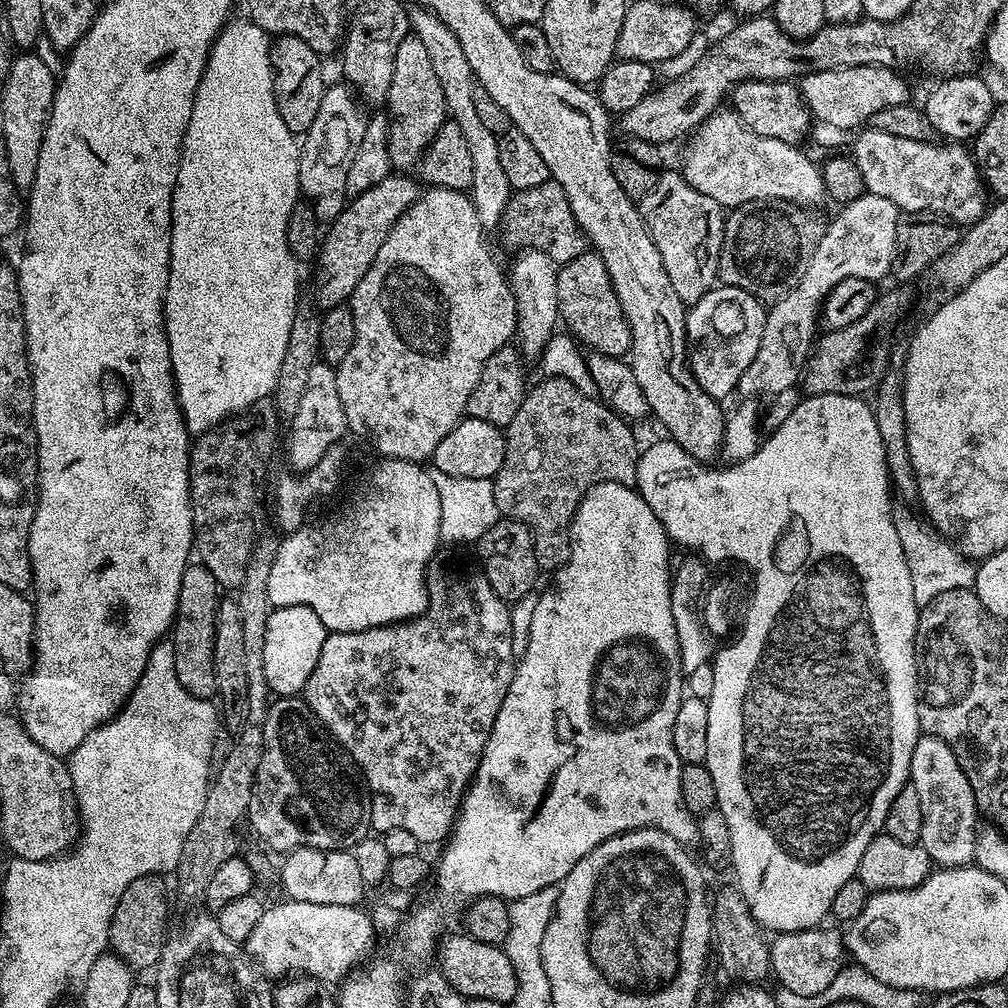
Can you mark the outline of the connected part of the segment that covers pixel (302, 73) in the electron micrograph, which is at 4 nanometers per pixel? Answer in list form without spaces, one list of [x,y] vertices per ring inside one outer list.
[[[276,36],[272,40],[272,81],[274,98],[282,122],[294,134],[303,134],[310,130],[314,118],[318,115],[318,105],[326,87],[326,79],[320,73],[321,53],[315,52],[302,38],[297,36]]]

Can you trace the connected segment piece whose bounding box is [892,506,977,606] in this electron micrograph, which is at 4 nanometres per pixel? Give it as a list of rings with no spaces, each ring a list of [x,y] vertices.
[[[893,507],[892,517],[898,530],[898,542],[902,542],[902,554],[906,554],[906,566],[910,566],[910,586],[914,586],[916,605],[929,604],[938,598],[938,594],[946,594],[950,590],[972,588],[976,582],[977,565],[967,556],[961,556],[943,536],[932,531],[925,521],[918,522],[908,508],[911,507]]]

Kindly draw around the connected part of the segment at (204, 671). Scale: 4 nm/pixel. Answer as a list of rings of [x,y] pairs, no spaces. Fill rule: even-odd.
[[[199,562],[189,563],[182,574],[182,586],[178,590],[178,606],[176,607],[176,621],[170,629],[170,639],[174,646],[174,670],[178,674],[178,682],[190,694],[207,700],[217,695],[214,670],[214,640],[215,640],[215,616],[222,601],[222,589],[220,583]]]

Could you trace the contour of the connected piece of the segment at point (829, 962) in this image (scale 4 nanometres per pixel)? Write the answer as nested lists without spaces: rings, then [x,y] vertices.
[[[817,926],[806,931],[777,933],[769,943],[771,954],[770,970],[777,978],[777,985],[792,994],[803,997],[820,994],[830,986],[831,980],[844,966],[846,949],[843,943],[843,933],[834,928]]]

